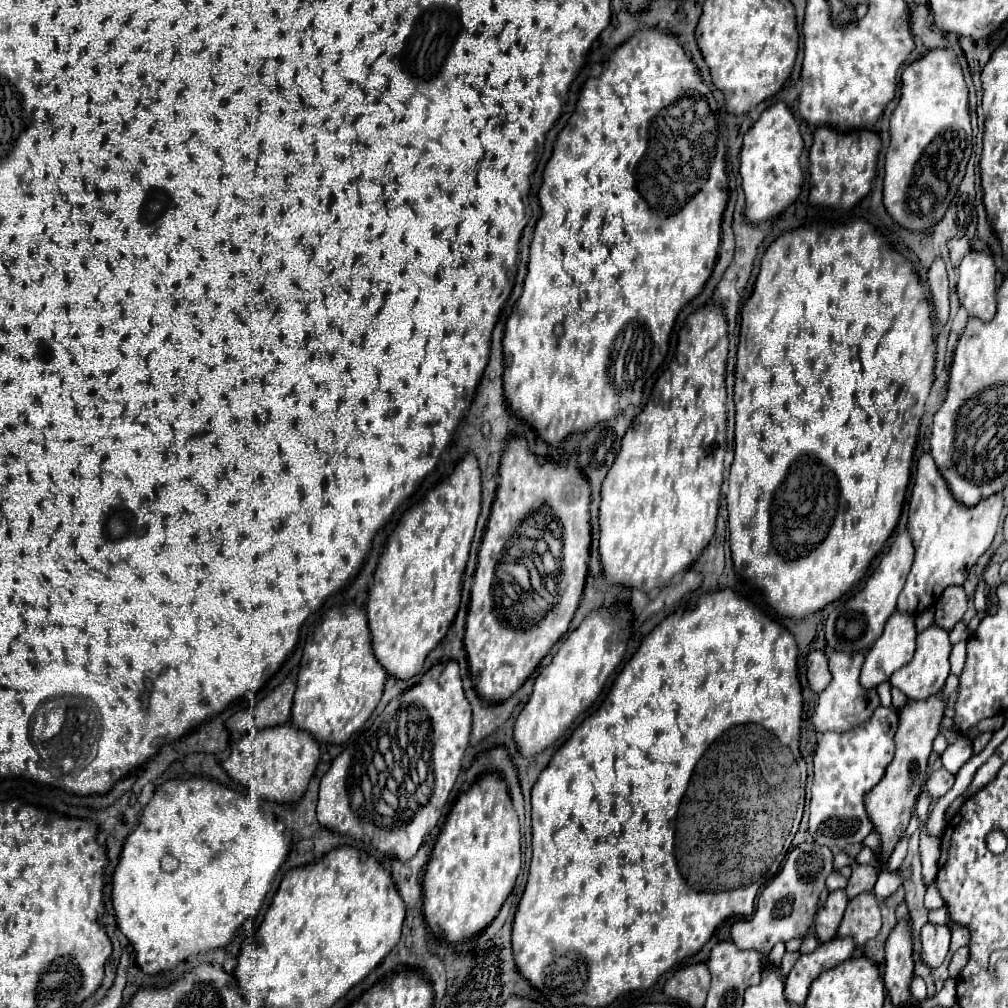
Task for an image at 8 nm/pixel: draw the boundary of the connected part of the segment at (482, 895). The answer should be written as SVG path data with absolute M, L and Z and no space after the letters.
M486 774L458 798L426 864L422 912L436 940L458 944L490 926L516 884L520 854L520 824L508 788L498 774Z

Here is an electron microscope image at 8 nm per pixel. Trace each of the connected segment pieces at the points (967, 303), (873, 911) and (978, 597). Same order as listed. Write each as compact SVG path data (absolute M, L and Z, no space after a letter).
M970 252L958 266L956 294L972 318L990 322L996 314L996 266L990 254Z
M860 894L850 900L846 914L840 922L838 936L850 936L854 938L856 952L864 948L864 944L880 932L882 920L880 920L880 904L874 894Z
M982 581L979 583L975 594L974 594L974 606L977 610L977 612L987 612L988 607L987 607L987 598L985 595L985 589L986 589L987 584Z

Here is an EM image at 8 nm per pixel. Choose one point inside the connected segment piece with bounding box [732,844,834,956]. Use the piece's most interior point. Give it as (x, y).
(785, 909)

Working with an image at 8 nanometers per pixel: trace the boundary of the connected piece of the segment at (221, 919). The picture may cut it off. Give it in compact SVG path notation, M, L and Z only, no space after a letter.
M174 778L174 780L164 782L160 786L160 790L154 792L154 798L148 802L148 806L144 808L138 828L126 838L120 862L118 862L118 866L114 870L114 878L112 878L112 906L116 912L116 922L118 922L120 932L130 940L130 944L134 948L136 964L140 966L140 970L156 976L160 972L174 970L180 962L184 962L192 954L204 954L208 950L224 948L232 940L236 928L242 926L246 918L256 914L260 898L270 888L276 872L280 870L280 866L284 864L284 860L288 856L288 850L290 850L290 838L284 830L284 824L276 818L264 818L258 808L258 802L250 800L248 794L240 794L240 792L220 786L218 782L212 782L208 778L186 778L186 780Z

